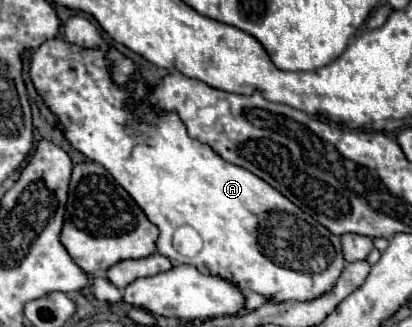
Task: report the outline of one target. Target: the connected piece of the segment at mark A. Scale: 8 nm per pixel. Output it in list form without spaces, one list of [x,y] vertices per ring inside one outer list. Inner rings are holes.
[[[52,38],[52,40],[44,42],[38,50],[32,52],[30,78],[32,78],[32,82],[34,82],[36,90],[38,90],[38,94],[44,98],[46,106],[58,116],[58,120],[60,120],[60,124],[62,124],[62,128],[64,128],[66,140],[68,140],[76,150],[80,150],[86,158],[90,158],[90,160],[102,164],[102,166],[114,176],[114,180],[118,180],[118,184],[134,198],[134,202],[142,208],[142,212],[146,214],[146,218],[160,230],[160,236],[158,236],[158,240],[156,240],[156,248],[158,248],[160,254],[164,254],[166,258],[176,260],[176,262],[180,262],[180,264],[192,264],[192,266],[198,268],[198,272],[202,272],[202,274],[208,272],[208,274],[212,274],[212,276],[226,278],[226,280],[230,280],[232,284],[236,284],[242,292],[248,292],[248,290],[250,290],[250,292],[262,294],[262,296],[266,296],[268,302],[272,302],[272,304],[280,304],[282,300],[316,300],[318,296],[326,296],[326,292],[330,292],[330,288],[334,288],[338,276],[342,274],[342,268],[346,266],[346,260],[344,260],[344,256],[342,256],[340,238],[334,236],[330,230],[326,230],[322,224],[318,224],[312,216],[308,216],[306,212],[302,212],[296,204],[292,204],[292,202],[290,202],[286,196],[282,196],[278,190],[274,190],[268,182],[264,182],[262,178],[254,176],[252,172],[248,172],[248,170],[244,170],[244,168],[240,168],[240,166],[228,164],[226,160],[222,160],[220,156],[216,156],[206,144],[202,144],[202,142],[190,138],[190,136],[186,134],[186,126],[182,124],[182,120],[180,120],[176,114],[162,114],[162,112],[158,112],[158,114],[154,114],[154,120],[148,118],[148,122],[146,122],[146,120],[140,120],[140,122],[138,122],[138,120],[136,120],[136,114],[134,114],[132,110],[126,110],[126,108],[124,108],[124,104],[128,102],[130,92],[124,90],[124,88],[118,88],[118,86],[110,80],[108,62],[104,60],[104,52],[102,52],[102,50],[84,50],[84,48],[78,48],[78,46],[70,46],[70,44],[64,42],[64,40]],[[186,224],[192,226],[192,228],[202,236],[202,242],[204,242],[204,248],[202,248],[196,256],[192,256],[192,258],[182,256],[182,254],[176,252],[174,246],[172,246],[172,234],[176,232],[176,228],[186,226]]]

